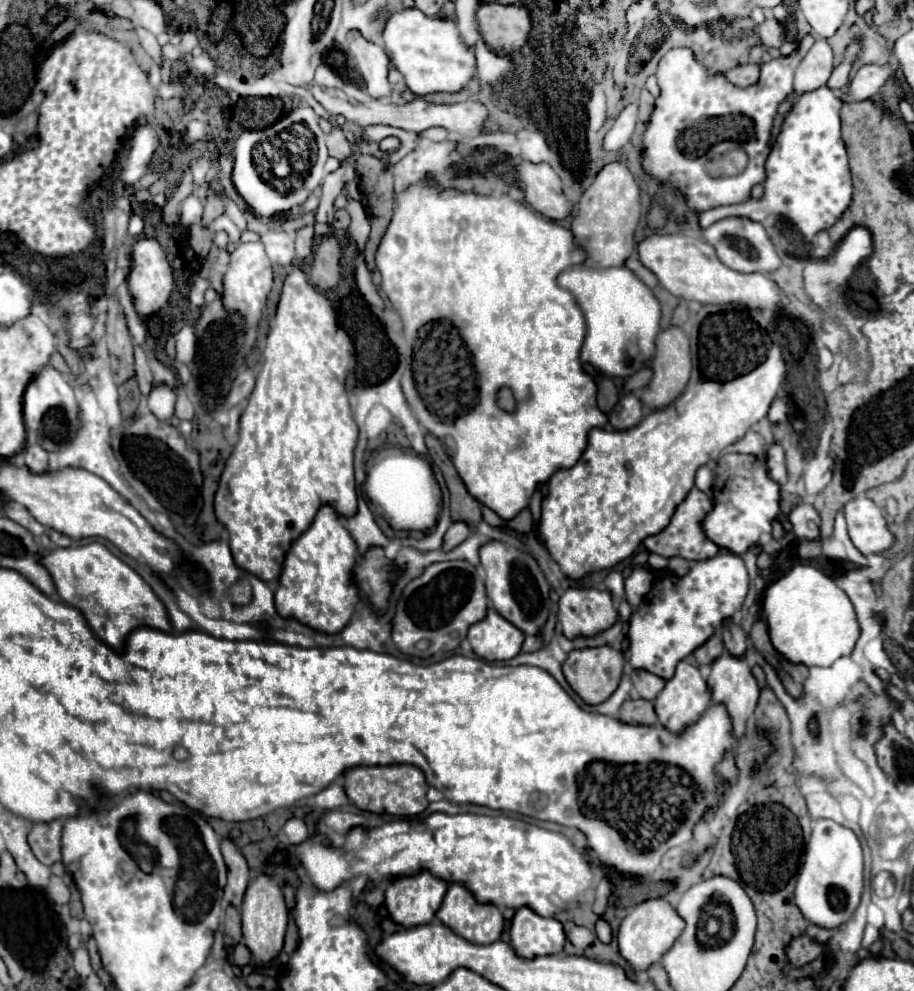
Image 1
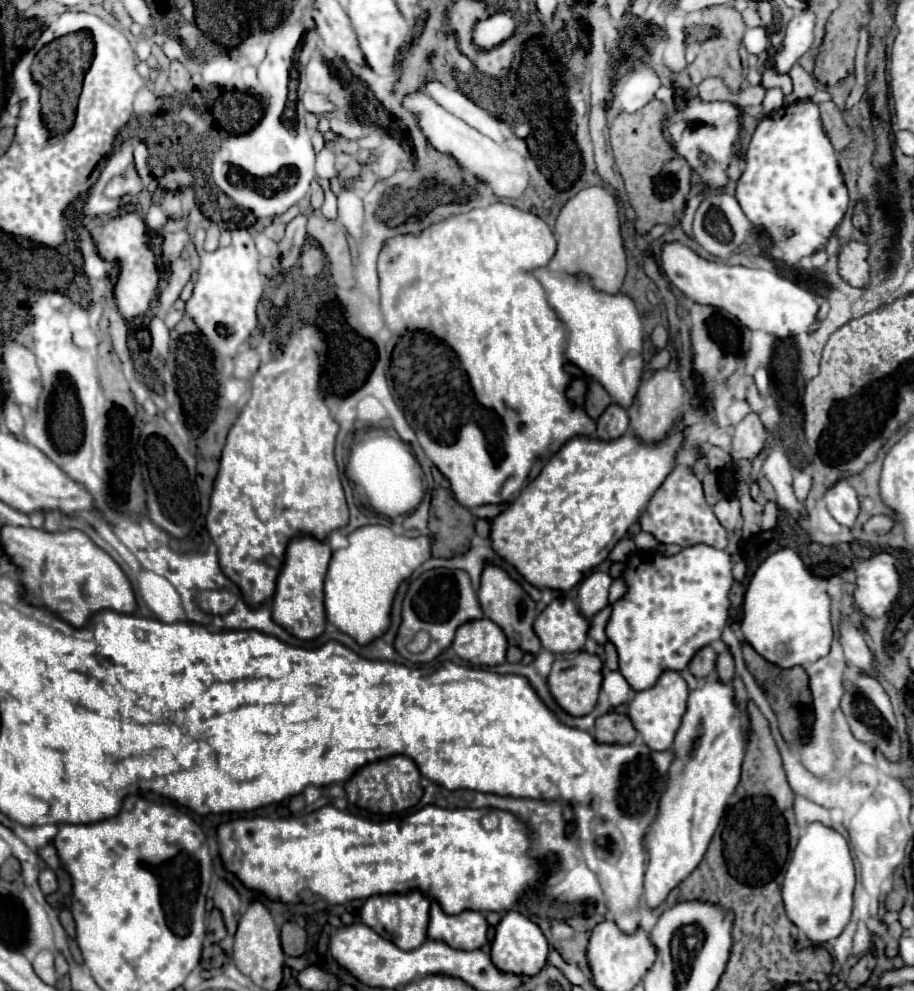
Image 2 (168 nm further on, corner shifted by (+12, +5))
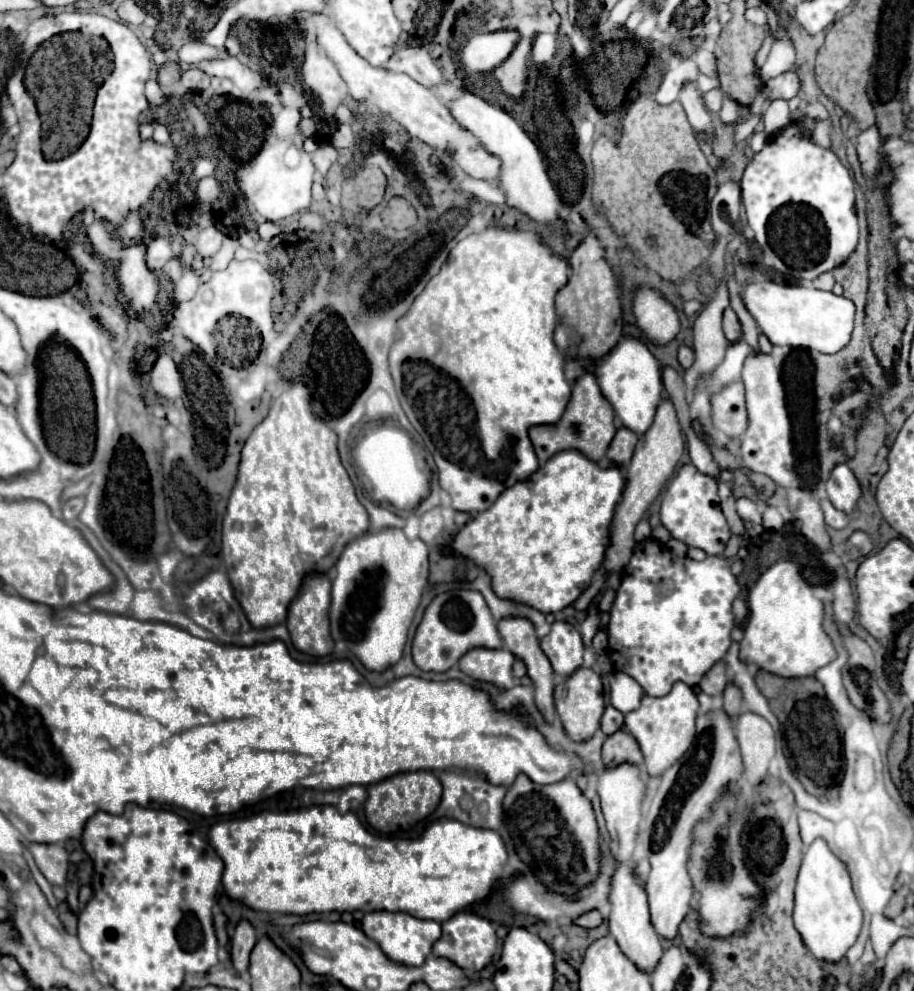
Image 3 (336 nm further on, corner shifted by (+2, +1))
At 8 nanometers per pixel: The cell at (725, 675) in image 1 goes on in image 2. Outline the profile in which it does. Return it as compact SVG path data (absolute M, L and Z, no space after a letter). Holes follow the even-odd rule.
M718 677L704 679L702 687L690 691L688 709L674 739L676 759L668 771L668 789L660 799L658 819L652 823L644 841L650 853L644 877L648 907L660 905L670 889L686 879L702 861L726 801L740 781L744 739L742 709L736 703L730 683L722 683Z

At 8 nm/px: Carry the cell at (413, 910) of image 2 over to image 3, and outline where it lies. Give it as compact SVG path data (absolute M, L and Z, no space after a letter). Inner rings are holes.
M374 911L366 913L362 919L362 931L372 937L392 957L392 961L404 961L404 965L422 965L424 957L432 953L434 941L440 937L440 923L436 921L424 921L418 917L412 917L408 913L386 913L386 911Z

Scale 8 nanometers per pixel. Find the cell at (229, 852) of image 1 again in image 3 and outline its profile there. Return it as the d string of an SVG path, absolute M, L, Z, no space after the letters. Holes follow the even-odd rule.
M240 921L236 927L236 933L232 937L232 965L238 973L246 973L250 965L250 951L256 945L256 931L248 921Z

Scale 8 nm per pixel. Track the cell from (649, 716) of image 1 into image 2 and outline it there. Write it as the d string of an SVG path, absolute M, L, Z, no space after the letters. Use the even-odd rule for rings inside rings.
M616 711L600 715L596 719L594 729L596 729L594 731L596 741L602 741L602 743L632 743L638 739L638 731L634 729L630 717L620 715Z

